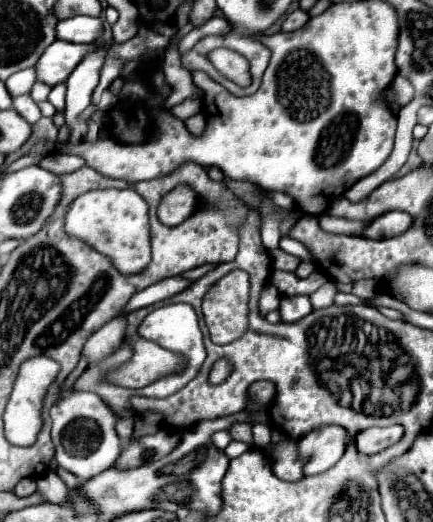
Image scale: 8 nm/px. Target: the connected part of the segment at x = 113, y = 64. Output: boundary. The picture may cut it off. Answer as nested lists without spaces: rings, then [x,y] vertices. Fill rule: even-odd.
[[[111,55],[111,59],[107,59],[107,63],[105,63],[105,67],[103,67],[103,71],[101,71],[99,85],[97,85],[95,91],[93,91],[93,105],[99,103],[101,93],[109,87],[109,83],[111,83],[115,77],[119,77],[119,61]]]

